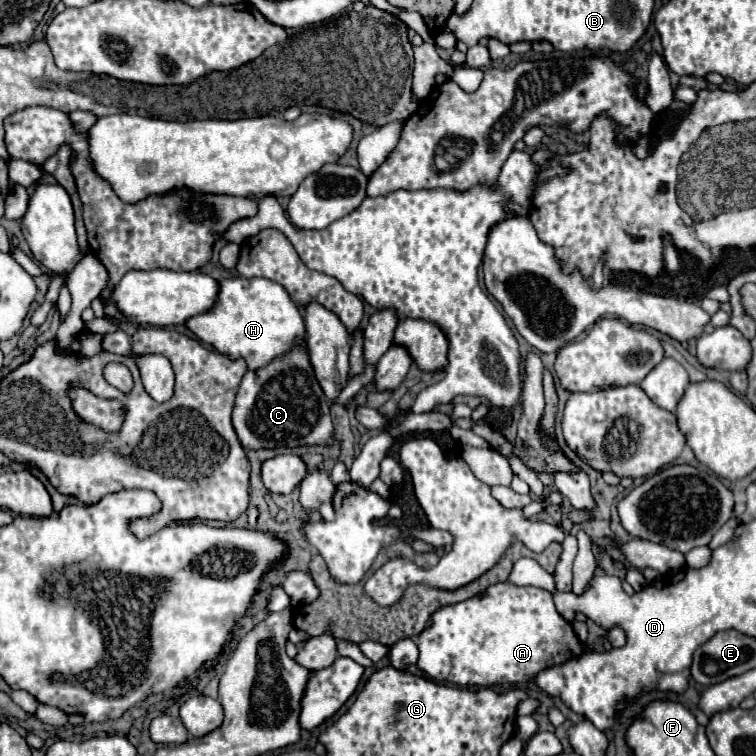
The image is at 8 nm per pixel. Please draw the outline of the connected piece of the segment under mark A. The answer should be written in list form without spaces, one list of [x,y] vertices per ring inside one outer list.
[[[514,583],[492,585],[484,597],[472,597],[468,601],[440,607],[428,627],[416,637],[420,651],[418,669],[434,681],[454,683],[462,687],[490,687],[502,683],[532,683],[544,669],[562,665],[574,657],[590,653],[592,649],[578,639],[572,625],[556,611],[554,599],[546,589],[540,587],[518,587]]]

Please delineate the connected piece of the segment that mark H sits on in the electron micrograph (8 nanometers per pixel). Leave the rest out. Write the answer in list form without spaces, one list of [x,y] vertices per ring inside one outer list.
[[[232,277],[220,281],[218,303],[212,311],[188,319],[188,329],[218,353],[230,359],[244,359],[250,371],[266,367],[272,359],[286,355],[292,347],[306,349],[306,327],[300,307],[286,289],[270,279]]]

